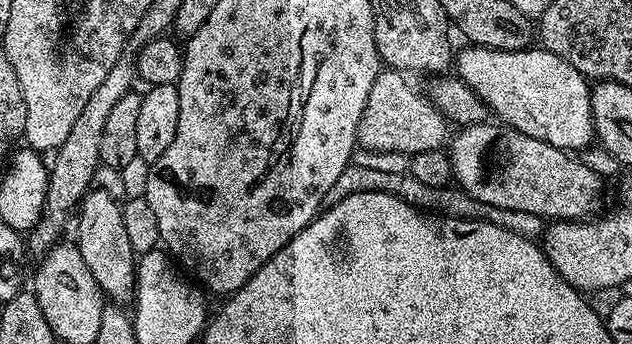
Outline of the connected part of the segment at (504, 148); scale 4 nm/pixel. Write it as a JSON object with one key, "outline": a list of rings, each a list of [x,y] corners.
{"outline":[[[504,123],[458,128],[448,142],[447,152],[453,168],[453,181],[475,199],[491,203],[492,206],[509,208],[511,211],[533,212],[541,218],[553,221],[580,221],[588,218],[594,212],[592,209],[601,201],[601,177],[591,166],[576,161],[573,158],[576,156],[564,149],[551,147],[551,143],[543,143],[543,139],[531,139],[531,135],[523,135],[523,131]]]}

